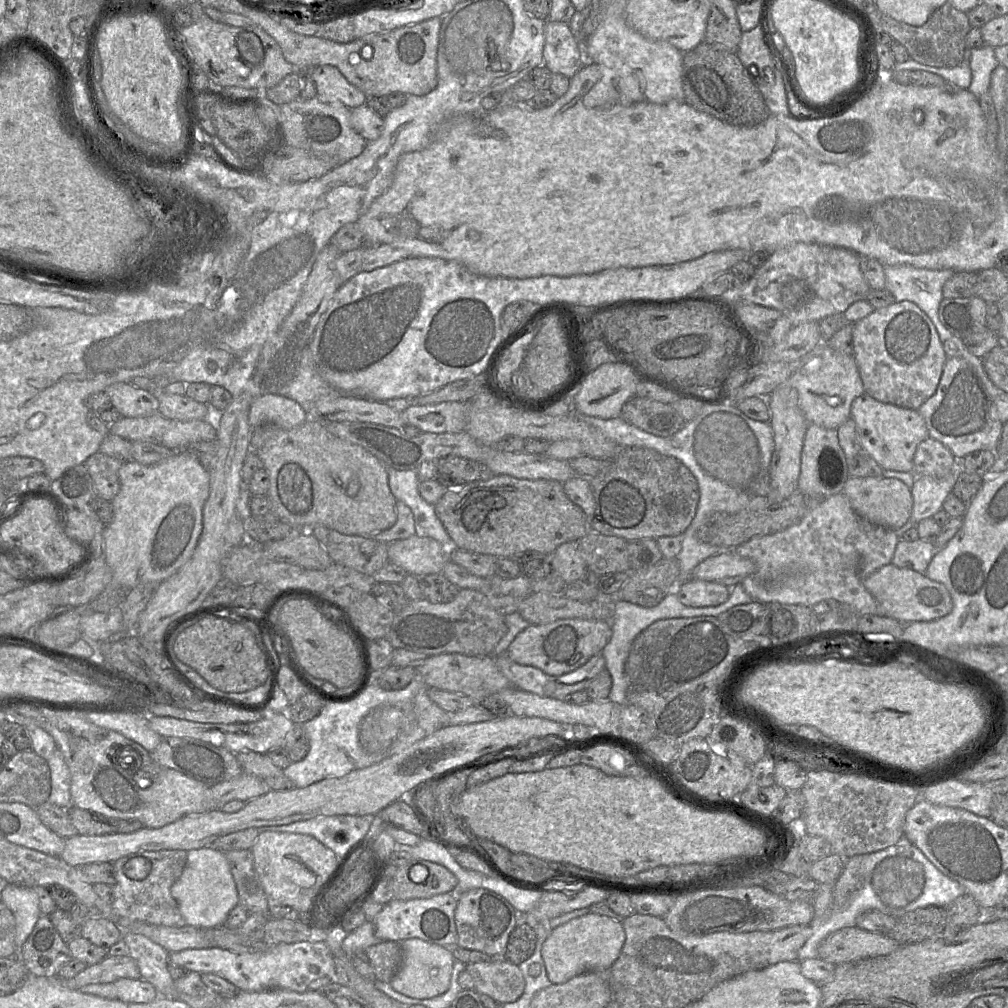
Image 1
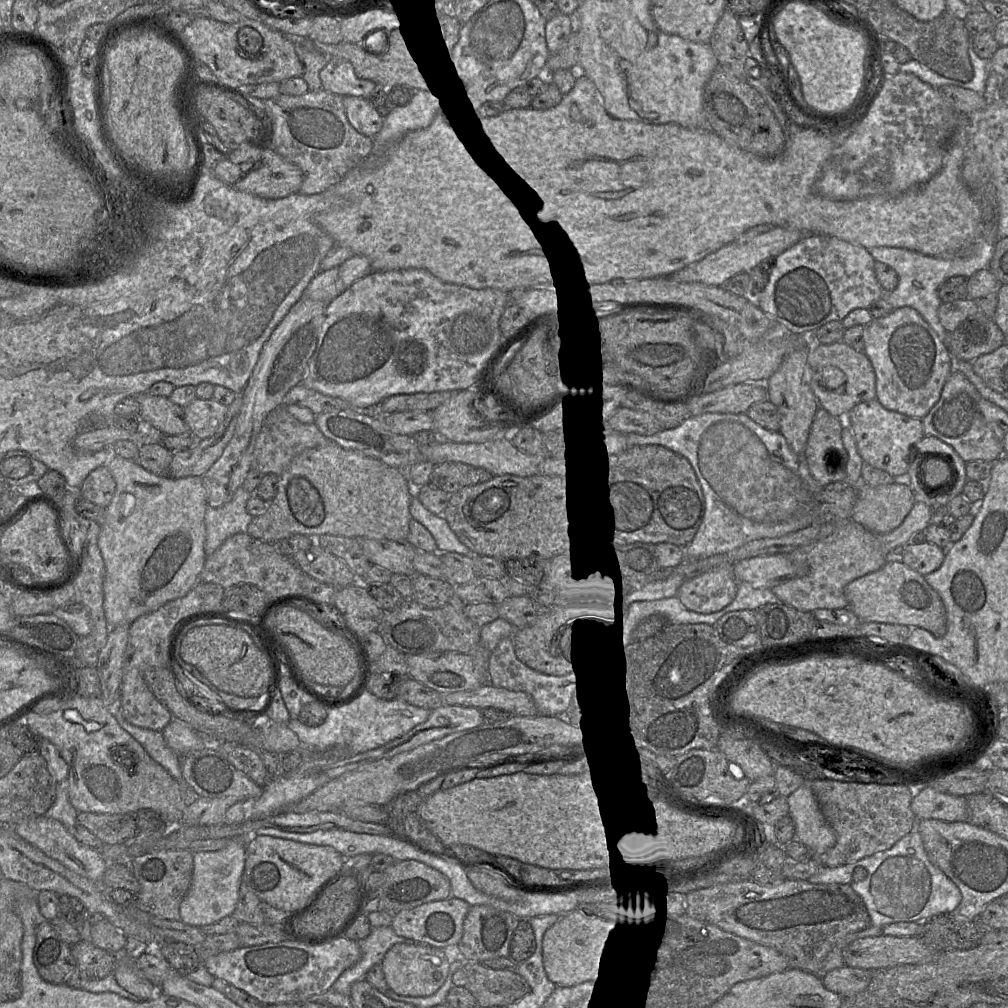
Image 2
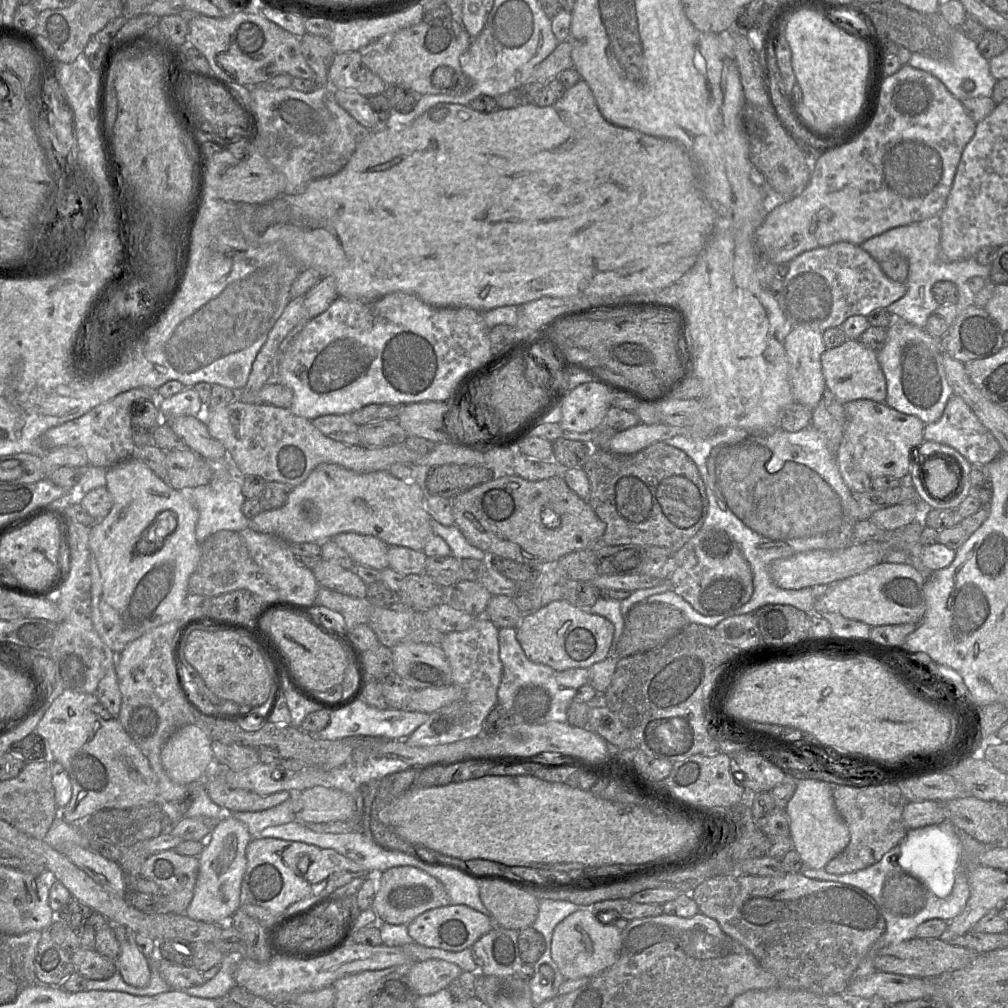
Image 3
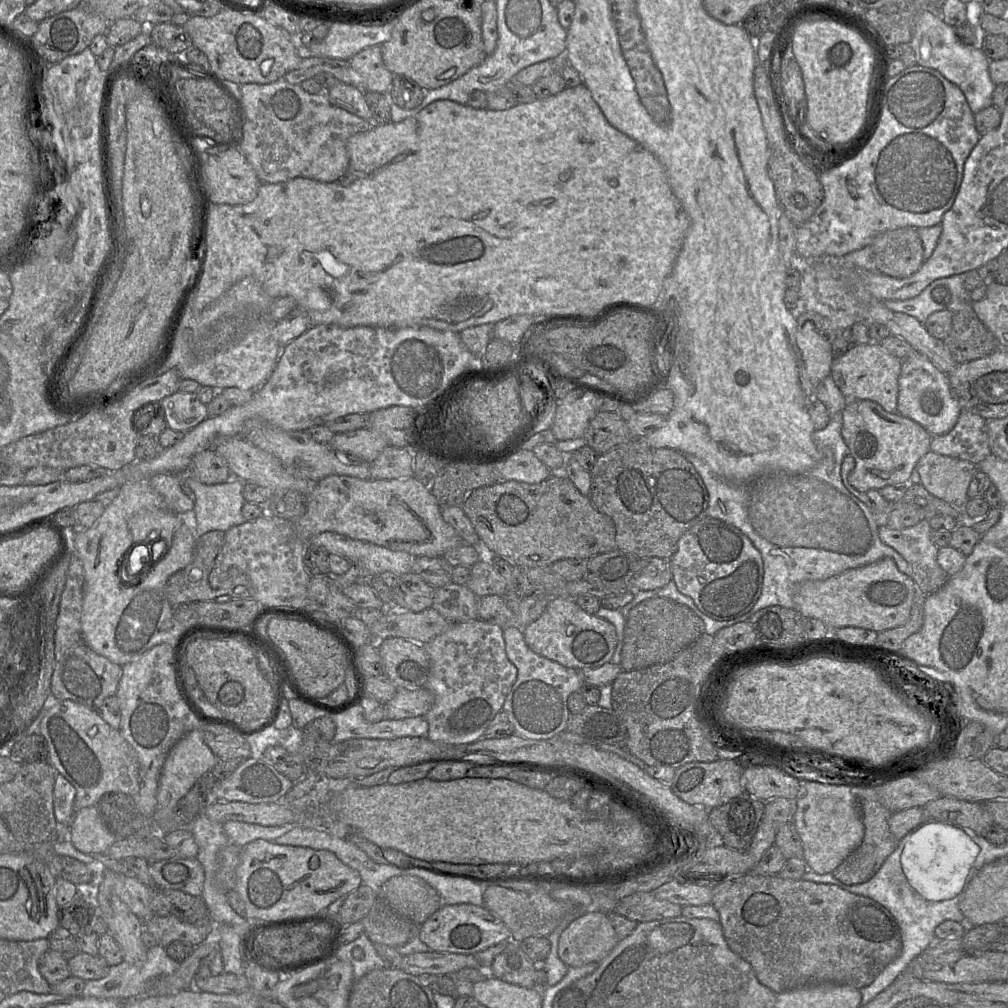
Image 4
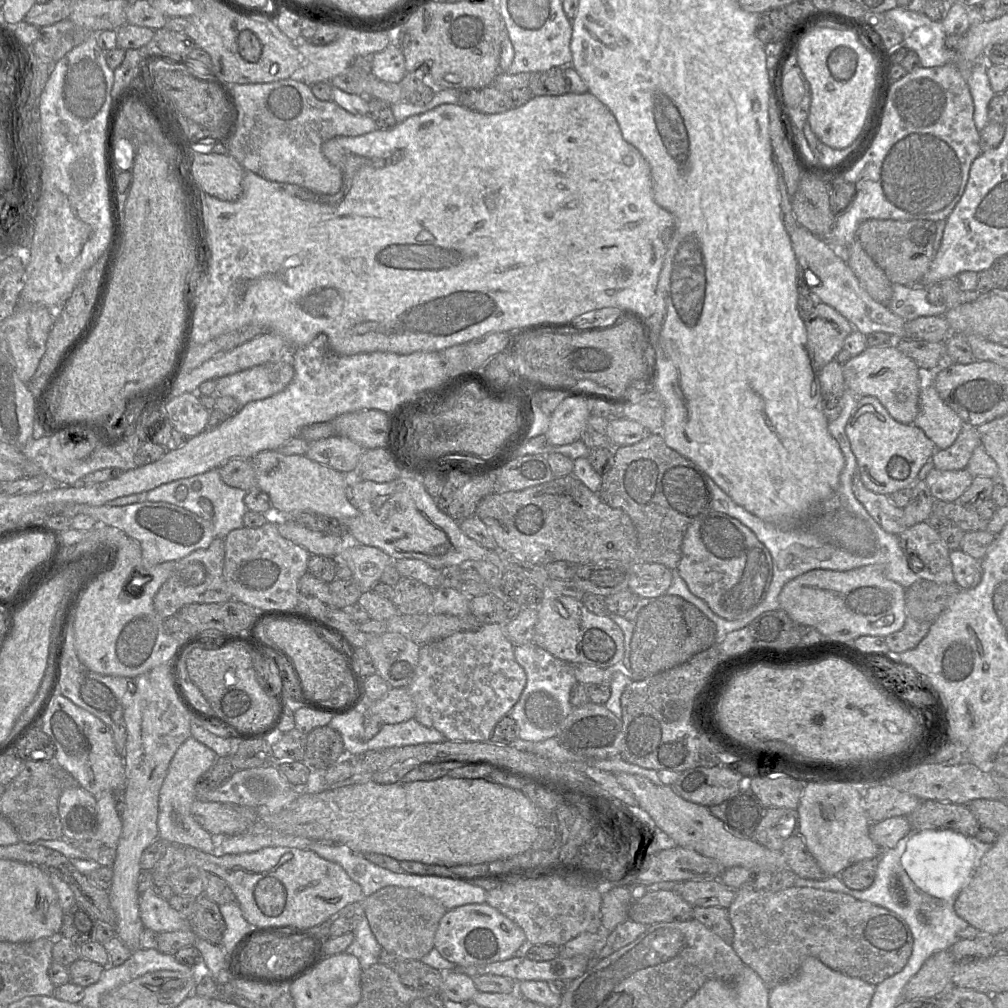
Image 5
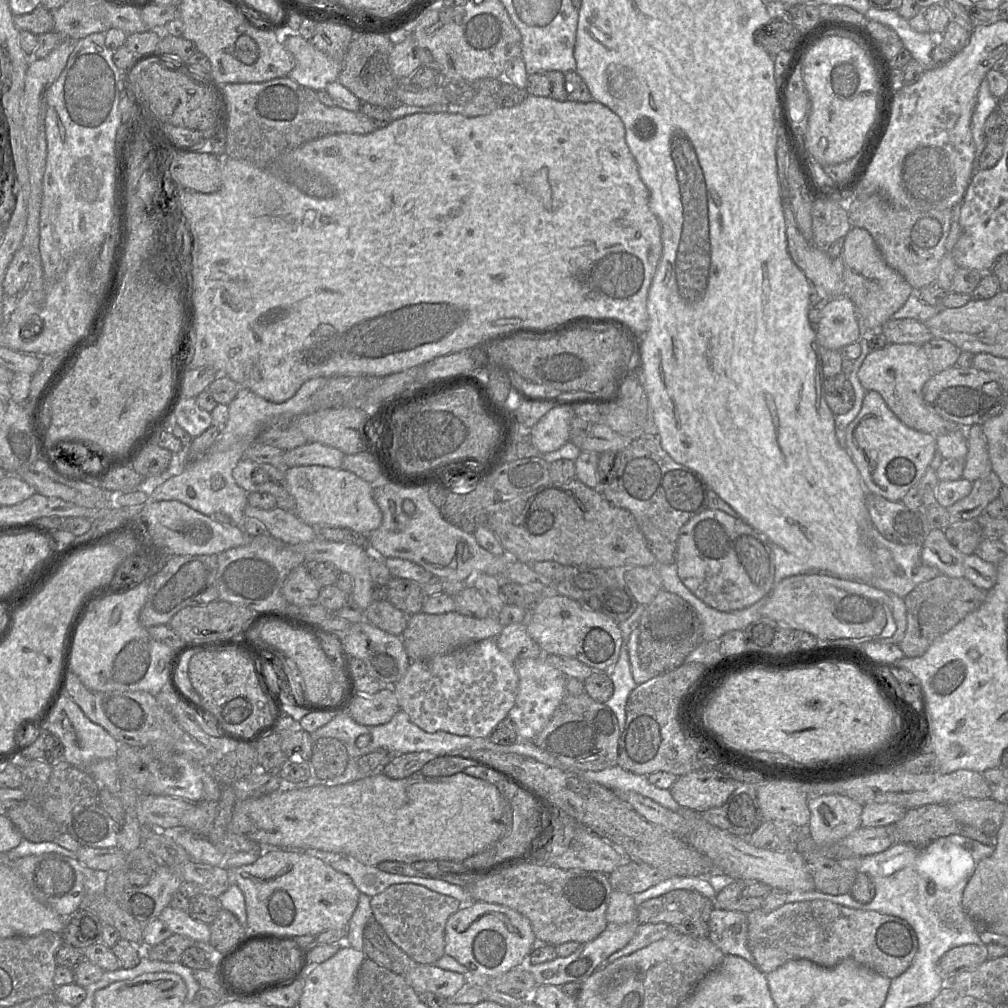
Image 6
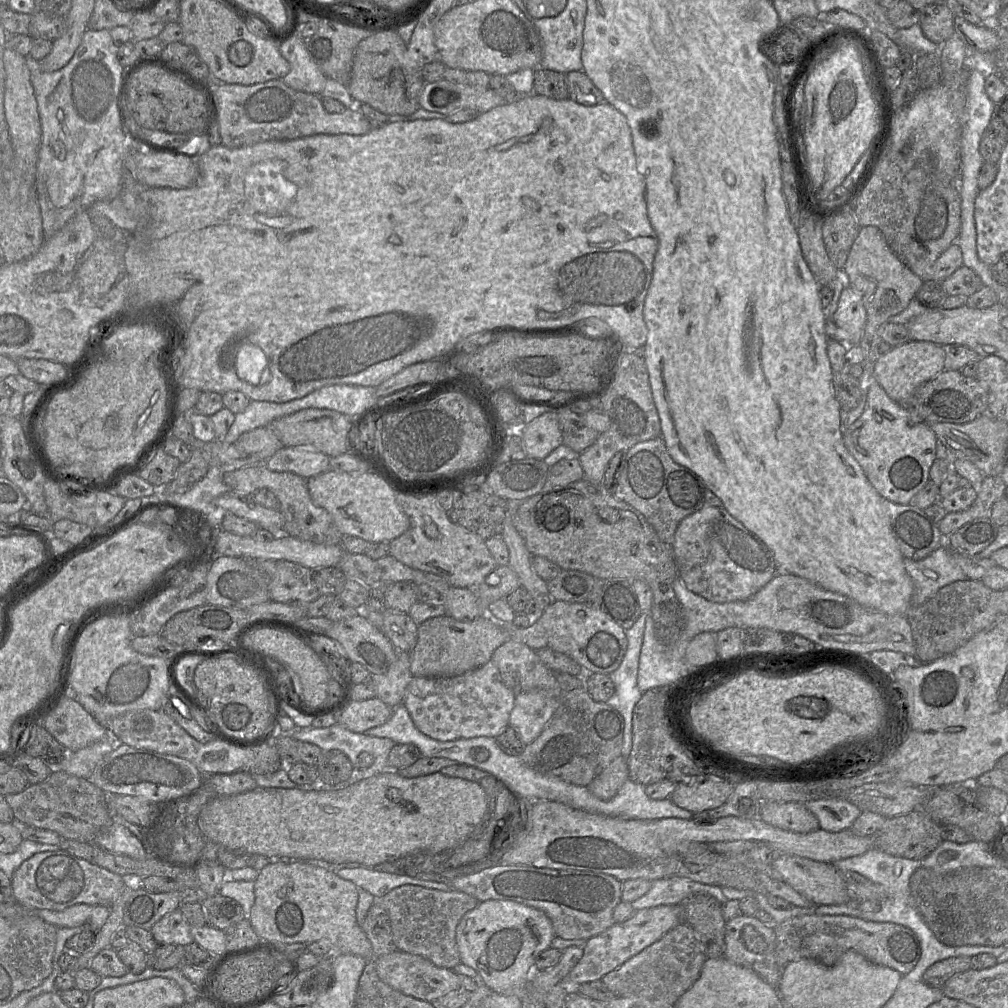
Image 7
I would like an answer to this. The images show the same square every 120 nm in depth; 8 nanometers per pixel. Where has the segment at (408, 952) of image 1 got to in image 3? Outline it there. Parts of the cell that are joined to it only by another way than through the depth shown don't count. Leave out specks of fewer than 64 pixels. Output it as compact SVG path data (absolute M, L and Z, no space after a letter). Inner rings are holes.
M441 959L414 961L407 977L419 996L430 995L446 988L457 979L462 969L454 963Z

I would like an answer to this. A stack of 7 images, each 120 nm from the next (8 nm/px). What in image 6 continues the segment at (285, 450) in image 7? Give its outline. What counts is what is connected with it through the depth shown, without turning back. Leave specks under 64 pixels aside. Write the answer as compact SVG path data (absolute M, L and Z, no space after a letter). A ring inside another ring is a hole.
M308 442L302 446L285 451L282 467L319 465L329 468L341 468L344 453L337 448L319 442Z

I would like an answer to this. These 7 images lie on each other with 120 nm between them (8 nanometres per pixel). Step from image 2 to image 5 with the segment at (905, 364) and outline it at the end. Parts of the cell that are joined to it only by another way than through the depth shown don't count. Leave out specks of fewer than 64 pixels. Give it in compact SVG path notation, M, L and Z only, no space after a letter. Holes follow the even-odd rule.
M923 379L919 412L913 425L922 429L937 449L946 449L955 442L963 427L963 421L943 402L933 382Z

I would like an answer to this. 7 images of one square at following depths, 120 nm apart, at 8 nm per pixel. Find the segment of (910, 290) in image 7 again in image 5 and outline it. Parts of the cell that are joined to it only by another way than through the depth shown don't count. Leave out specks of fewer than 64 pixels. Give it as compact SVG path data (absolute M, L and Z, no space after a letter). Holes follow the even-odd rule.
M857 240L848 246L847 264L871 298L887 306L892 297L892 283Z

